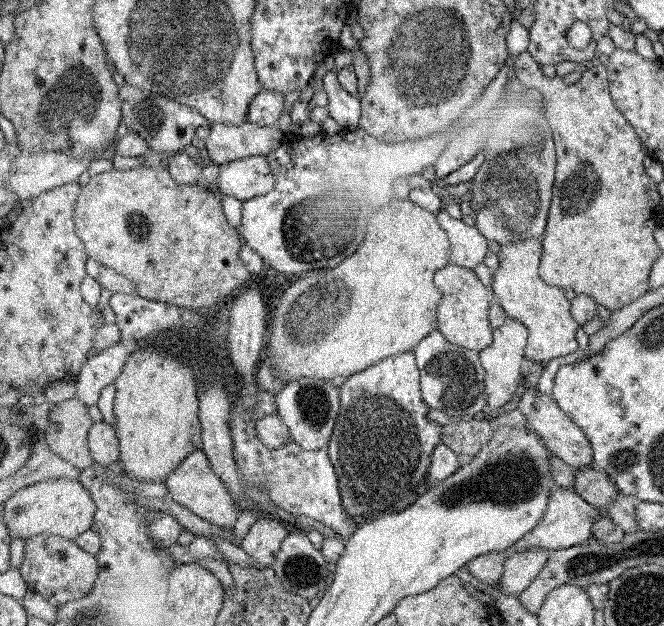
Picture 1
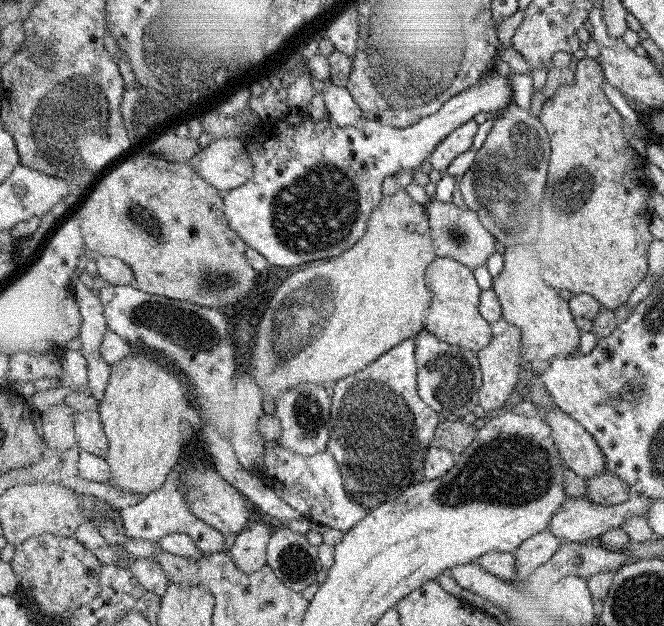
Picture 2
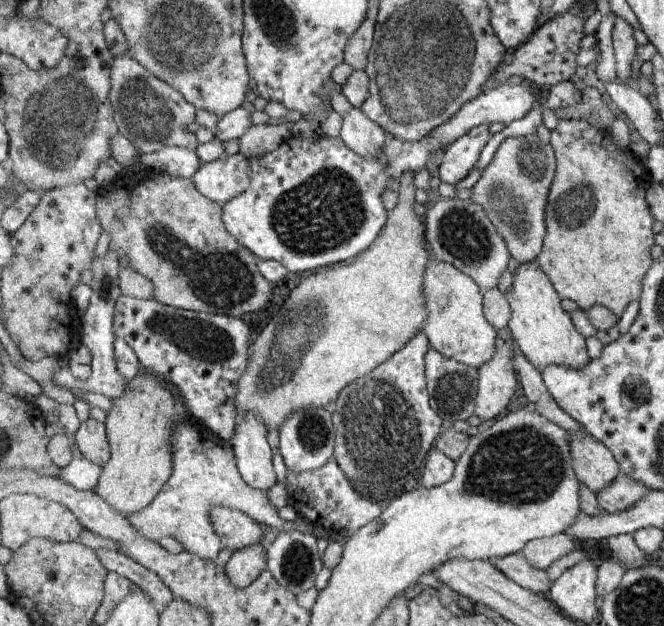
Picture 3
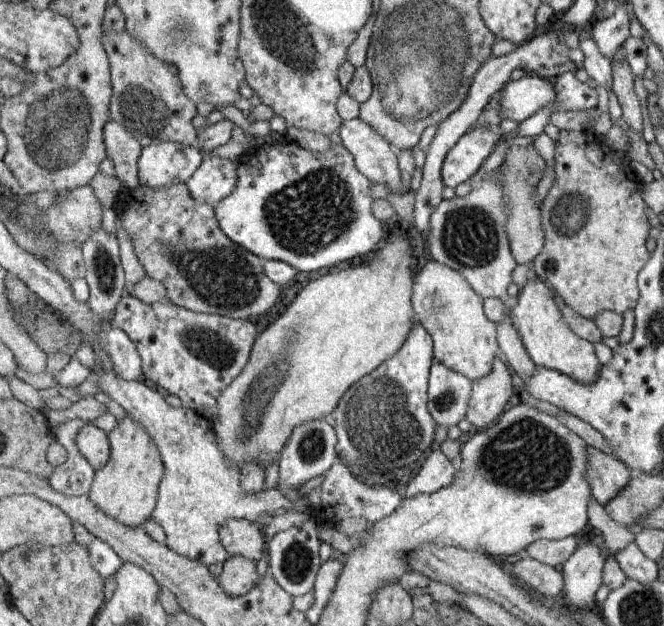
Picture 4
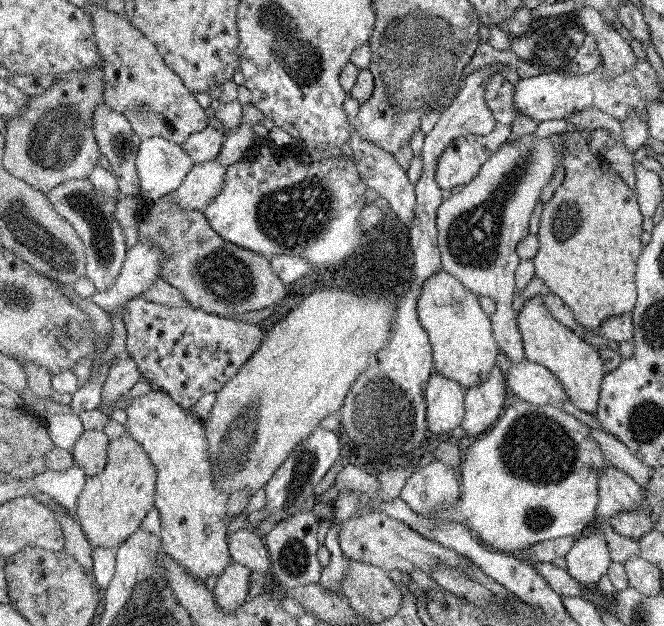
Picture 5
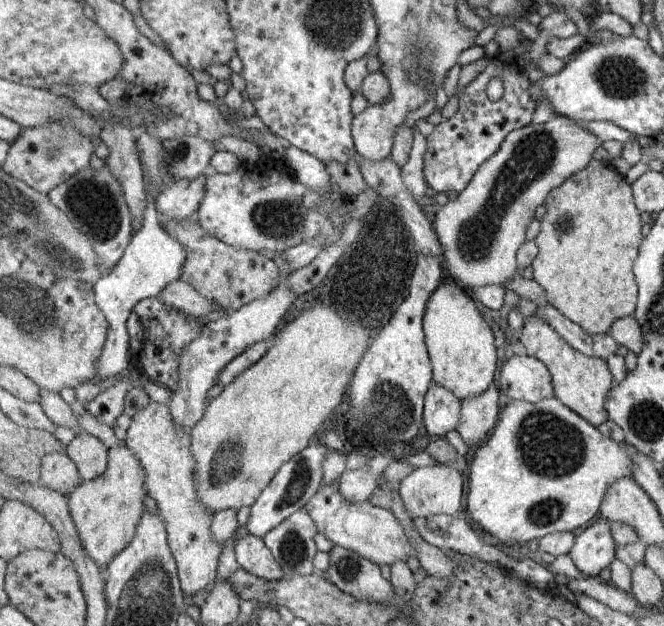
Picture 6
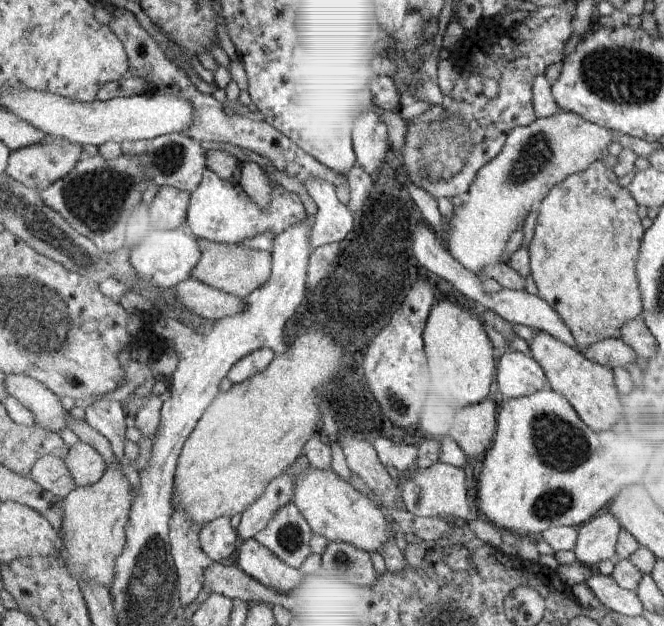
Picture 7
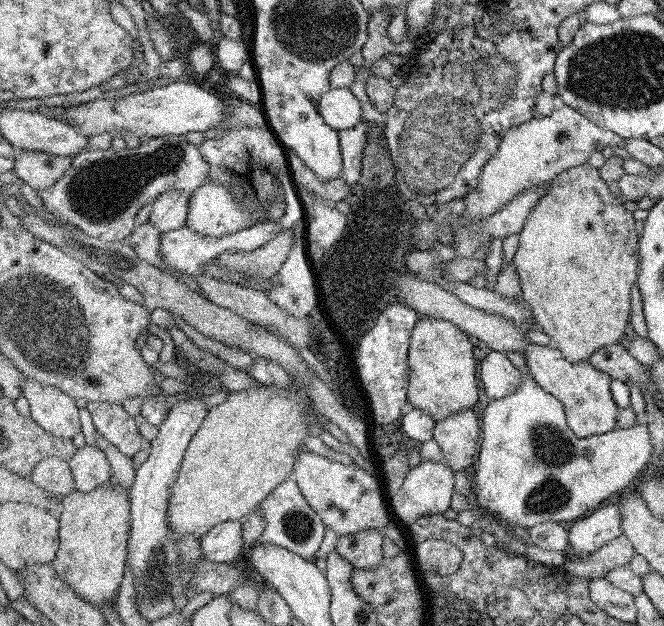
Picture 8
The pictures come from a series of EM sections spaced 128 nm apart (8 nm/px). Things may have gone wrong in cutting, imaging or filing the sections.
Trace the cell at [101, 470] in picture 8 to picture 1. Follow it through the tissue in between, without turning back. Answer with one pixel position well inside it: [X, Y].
[104, 445]

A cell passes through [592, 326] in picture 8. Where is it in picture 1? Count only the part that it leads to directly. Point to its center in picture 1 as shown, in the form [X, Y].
[601, 241]

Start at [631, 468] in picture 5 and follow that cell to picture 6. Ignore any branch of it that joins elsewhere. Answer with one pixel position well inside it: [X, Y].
[647, 473]

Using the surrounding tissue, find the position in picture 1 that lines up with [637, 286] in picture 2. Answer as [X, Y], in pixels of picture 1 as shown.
[641, 291]

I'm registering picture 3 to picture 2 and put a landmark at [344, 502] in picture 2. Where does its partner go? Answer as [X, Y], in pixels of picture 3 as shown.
[347, 506]

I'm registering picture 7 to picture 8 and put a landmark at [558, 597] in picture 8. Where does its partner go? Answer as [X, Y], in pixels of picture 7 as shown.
[568, 594]

